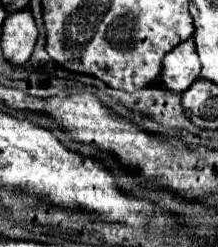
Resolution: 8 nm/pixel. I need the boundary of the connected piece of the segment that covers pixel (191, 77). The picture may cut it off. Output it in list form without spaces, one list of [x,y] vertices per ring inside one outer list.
[[[189,38],[165,56],[165,70],[161,70],[161,84],[171,90],[187,90],[201,74],[195,40]]]

